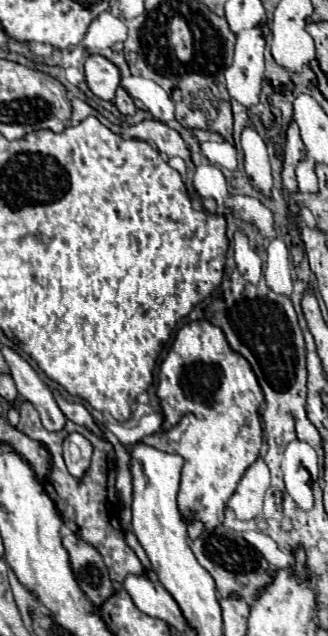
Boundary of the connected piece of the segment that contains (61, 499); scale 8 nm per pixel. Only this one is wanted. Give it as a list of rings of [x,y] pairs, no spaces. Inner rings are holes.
[[[22,402],[20,406],[20,422],[18,422],[18,430],[24,432],[26,436],[30,436],[32,440],[40,442],[52,456],[52,468],[44,480],[44,490],[48,492],[48,496],[52,498],[52,502],[56,504],[64,524],[72,530],[72,532],[78,532],[90,546],[94,546],[102,558],[104,558],[104,564],[110,572],[110,578],[116,580],[116,582],[122,582],[128,574],[144,574],[144,566],[140,564],[138,556],[134,554],[134,550],[126,544],[124,540],[124,534],[118,526],[118,494],[116,494],[116,488],[114,488],[114,482],[116,482],[116,454],[114,454],[114,448],[110,442],[94,436],[92,432],[88,432],[86,428],[74,424],[74,422],[68,422],[64,430],[60,432],[48,432],[42,422],[40,422],[40,416],[36,412],[36,408],[30,404],[30,402]],[[70,432],[78,432],[78,434],[84,434],[84,438],[90,440],[90,444],[94,446],[94,454],[92,454],[92,462],[90,462],[90,468],[88,468],[88,474],[84,474],[84,478],[74,478],[68,470],[66,470],[66,464],[64,464],[64,458],[62,458],[62,440],[70,434]]]

